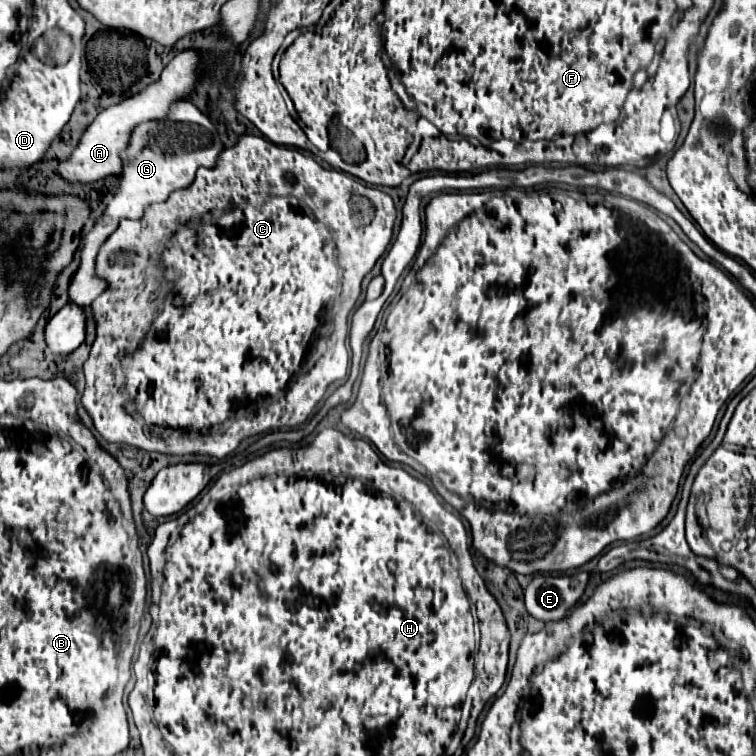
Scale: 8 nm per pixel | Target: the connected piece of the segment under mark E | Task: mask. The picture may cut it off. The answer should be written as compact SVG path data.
M587 572L573 574L571 578L537 574L525 588L525 608L537 620L561 620L579 602L583 596L579 590L583 590L587 582Z

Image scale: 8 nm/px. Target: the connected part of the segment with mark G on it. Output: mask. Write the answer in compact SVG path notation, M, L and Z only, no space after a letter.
M189 100L175 102L169 116L157 122L145 122L133 130L131 146L123 154L123 178L121 186L113 194L107 204L103 216L95 222L93 230L87 234L81 248L81 266L69 286L69 298L79 306L91 306L93 298L97 298L107 282L95 274L95 256L101 244L113 234L119 226L119 220L131 218L139 220L145 214L145 208L157 202L165 202L171 192L187 188L199 166L213 168L217 164L217 156L223 152L223 142L217 134L213 122Z

